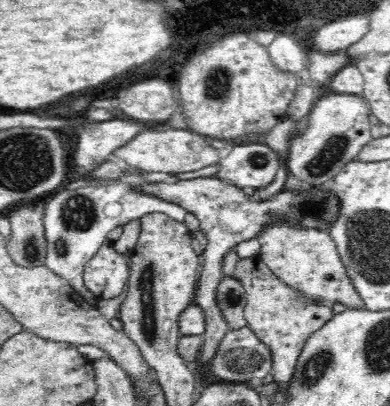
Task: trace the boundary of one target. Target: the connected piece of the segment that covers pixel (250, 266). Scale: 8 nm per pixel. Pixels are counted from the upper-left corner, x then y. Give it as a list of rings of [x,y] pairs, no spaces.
[[[260,257],[239,260],[235,267],[235,275],[245,290],[247,305],[244,314],[248,326],[263,345],[269,348],[272,359],[270,378],[274,378],[276,383],[289,383],[306,341],[332,320],[332,307],[287,286],[273,274]]]

